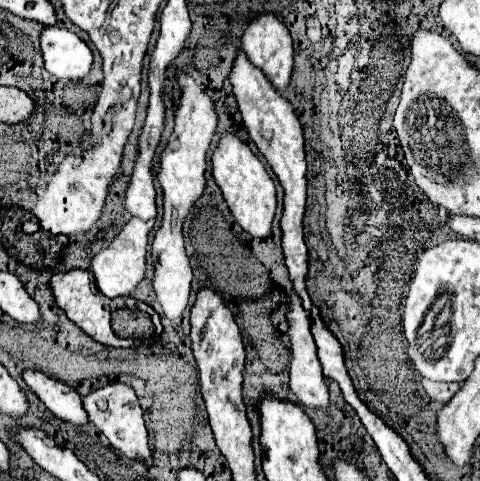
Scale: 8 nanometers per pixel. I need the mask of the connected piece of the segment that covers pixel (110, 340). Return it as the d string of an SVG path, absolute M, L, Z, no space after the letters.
M71 270L67 274L55 274L51 278L51 288L57 300L57 306L61 310L65 310L65 314L69 316L69 320L73 320L83 332L87 332L93 340L105 344L105 346L113 346L113 348L135 348L135 340L123 340L119 338L113 328L111 328L111 314L115 310L121 308L129 308L129 310L141 310L137 304L129 306L125 302L125 298L107 298L101 296L101 292L97 290L97 282L93 278L93 274L89 270Z

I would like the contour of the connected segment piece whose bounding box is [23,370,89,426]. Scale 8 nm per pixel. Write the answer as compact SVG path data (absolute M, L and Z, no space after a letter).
M25 370L23 380L57 418L71 422L73 426L89 424L89 416L83 408L83 400L75 388L39 370Z

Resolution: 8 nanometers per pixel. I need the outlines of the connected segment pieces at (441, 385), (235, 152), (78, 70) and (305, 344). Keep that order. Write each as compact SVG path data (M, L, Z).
M423 380L423 388L425 392L437 400L437 402L449 402L455 394L457 394L457 388L461 388L461 384L445 384L445 382L431 382L431 380Z
M225 134L213 152L213 176L225 196L225 202L237 224L257 238L267 238L277 212L277 188L261 160L237 136Z
M45 26L41 34L45 68L65 82L83 80L93 68L91 48L73 32L59 26Z
M291 296L291 304L287 310L287 318L289 318L289 336L291 336L291 390L293 394L299 398L299 402L303 406L311 406L311 408L329 408L329 388L325 384L325 376L323 376L323 368L321 362L317 358L317 344L311 336L311 320L309 320L309 312L301 306L299 296Z

